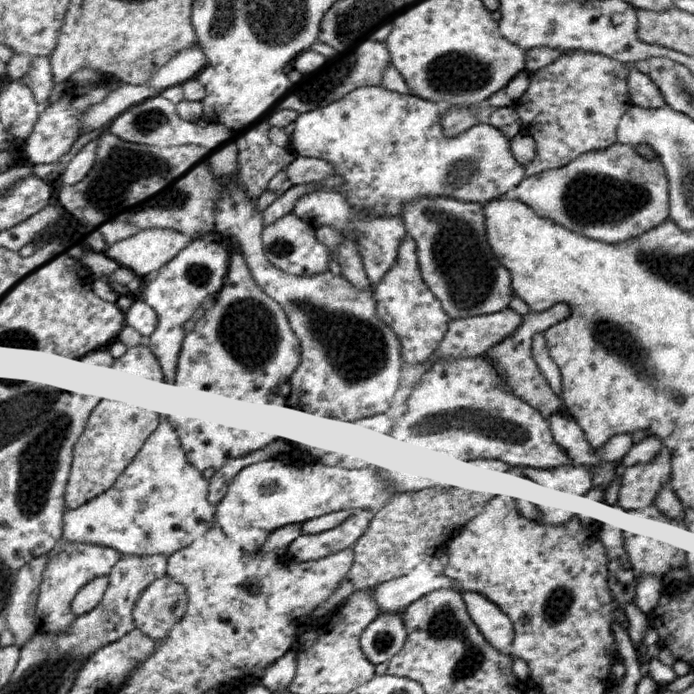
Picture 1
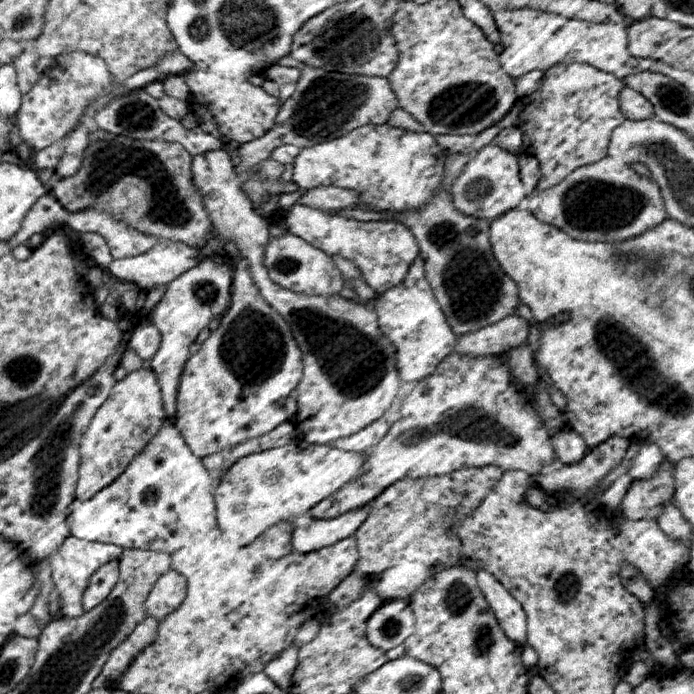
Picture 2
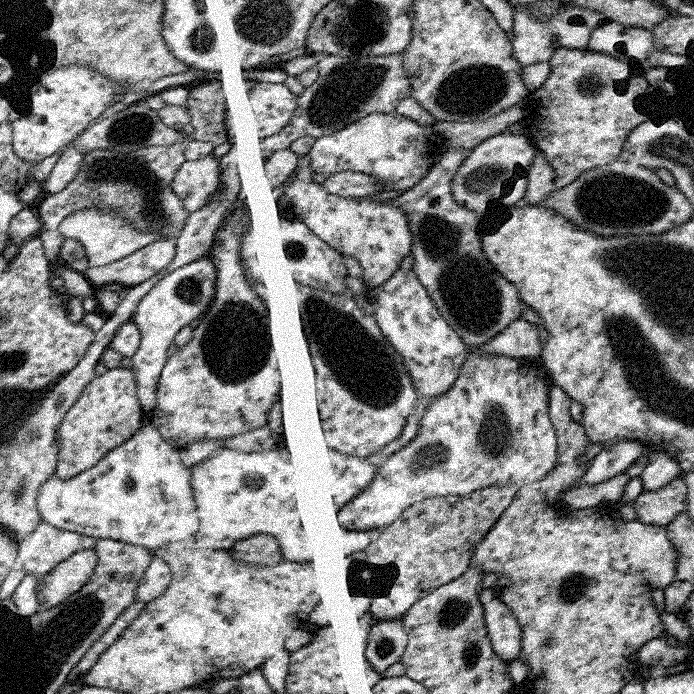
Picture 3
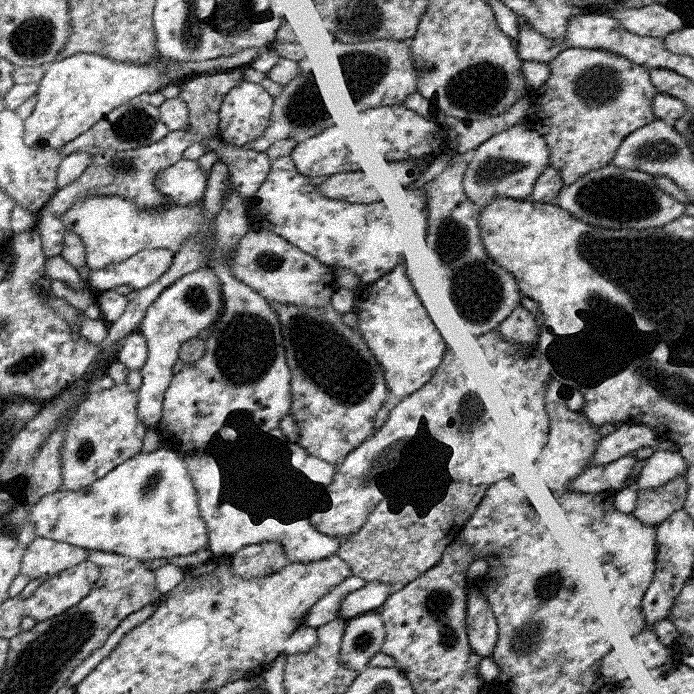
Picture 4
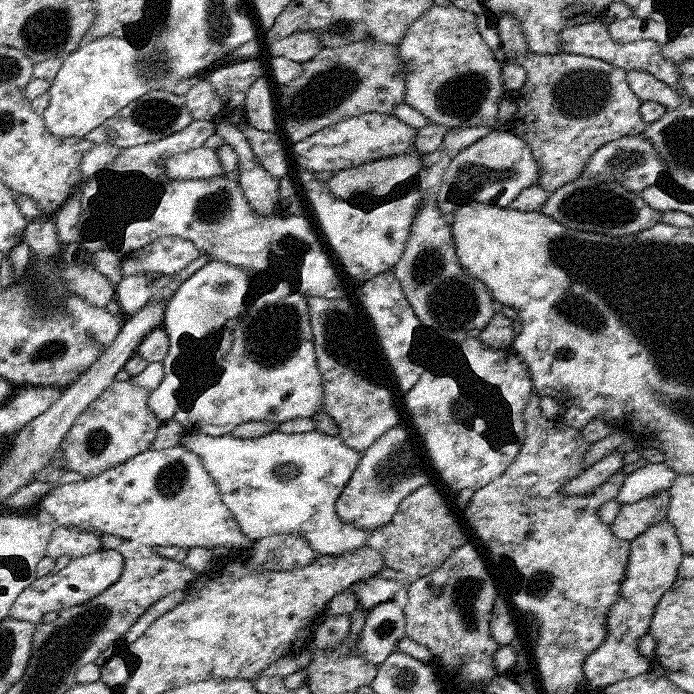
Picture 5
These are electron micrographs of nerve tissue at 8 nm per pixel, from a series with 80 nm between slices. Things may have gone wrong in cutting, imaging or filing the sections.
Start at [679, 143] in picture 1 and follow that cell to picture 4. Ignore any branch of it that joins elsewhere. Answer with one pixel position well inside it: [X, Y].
[657, 150]

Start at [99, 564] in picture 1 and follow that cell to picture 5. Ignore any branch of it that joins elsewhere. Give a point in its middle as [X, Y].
[65, 542]

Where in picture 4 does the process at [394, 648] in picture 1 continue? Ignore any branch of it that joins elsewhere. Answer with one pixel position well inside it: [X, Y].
[363, 638]

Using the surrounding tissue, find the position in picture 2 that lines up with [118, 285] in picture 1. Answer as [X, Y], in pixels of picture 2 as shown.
[127, 304]

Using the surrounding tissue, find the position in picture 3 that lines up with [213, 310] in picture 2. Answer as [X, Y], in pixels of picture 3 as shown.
[194, 306]

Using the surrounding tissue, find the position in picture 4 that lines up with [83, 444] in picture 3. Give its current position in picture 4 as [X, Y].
[92, 461]

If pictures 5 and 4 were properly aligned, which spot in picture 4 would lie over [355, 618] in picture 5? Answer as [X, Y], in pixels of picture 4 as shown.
[328, 630]

